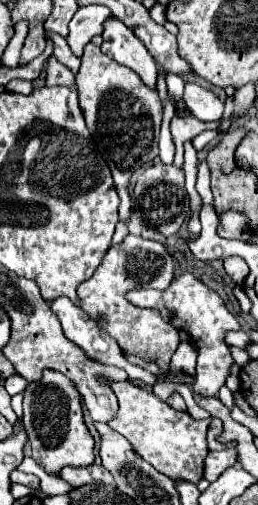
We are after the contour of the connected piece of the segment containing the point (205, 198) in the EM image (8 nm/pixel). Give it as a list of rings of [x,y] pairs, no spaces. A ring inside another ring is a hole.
[[[202,161],[198,165],[198,181],[196,181],[196,191],[202,197],[202,203],[212,205],[212,191],[210,191],[210,169],[206,165],[206,161]]]

